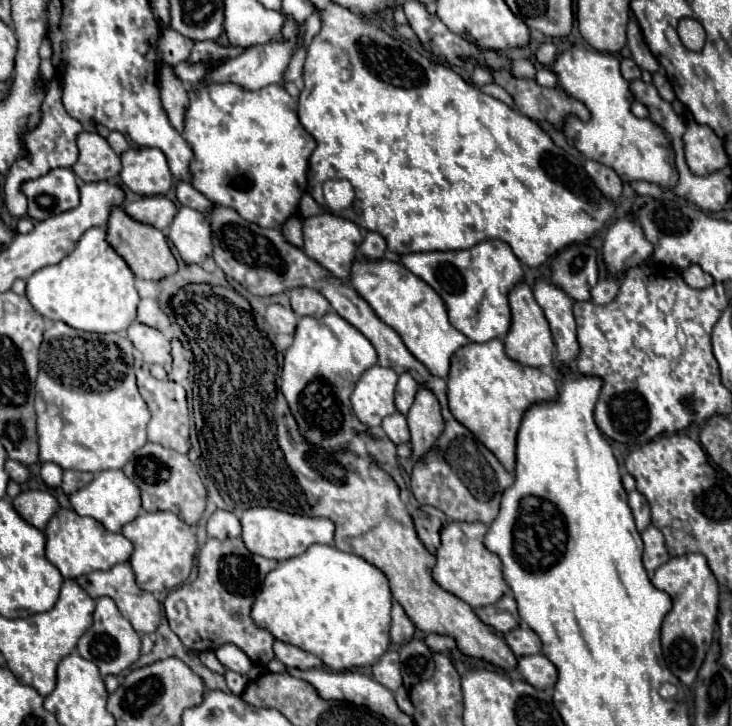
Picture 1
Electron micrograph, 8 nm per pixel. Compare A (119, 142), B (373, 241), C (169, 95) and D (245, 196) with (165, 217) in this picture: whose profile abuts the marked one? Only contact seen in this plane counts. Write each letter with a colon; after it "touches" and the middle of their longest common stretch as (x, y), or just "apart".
A: apart
B: apart
C: apart
D: apart

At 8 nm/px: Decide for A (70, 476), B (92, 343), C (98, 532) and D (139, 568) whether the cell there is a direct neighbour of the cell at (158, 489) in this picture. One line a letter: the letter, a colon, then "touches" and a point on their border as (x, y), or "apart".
A: apart
B: touches (132, 453)
C: apart
D: touches (171, 513)

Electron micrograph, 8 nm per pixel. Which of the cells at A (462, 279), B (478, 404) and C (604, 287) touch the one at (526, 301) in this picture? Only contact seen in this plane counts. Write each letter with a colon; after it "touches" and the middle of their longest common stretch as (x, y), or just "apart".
A: touches (510, 307)
B: touches (518, 361)
C: apart

